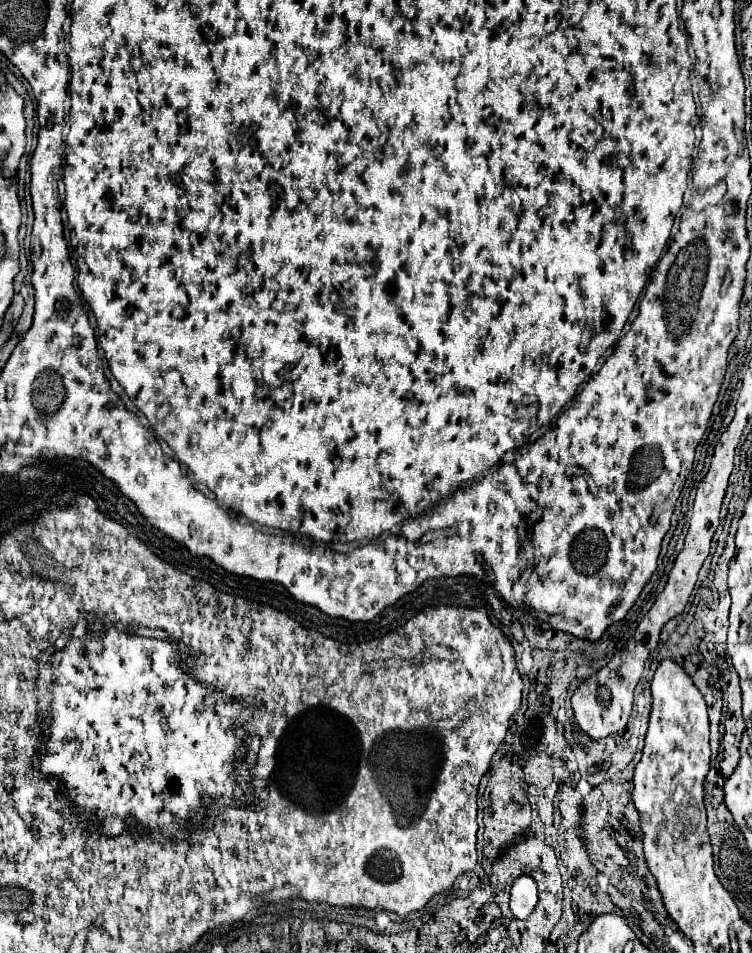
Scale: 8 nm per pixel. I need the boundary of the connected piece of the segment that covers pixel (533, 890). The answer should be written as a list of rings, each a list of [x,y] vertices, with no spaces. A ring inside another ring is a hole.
[[[517,877],[511,887],[511,911],[517,919],[527,919],[539,901],[539,889],[533,877]]]

